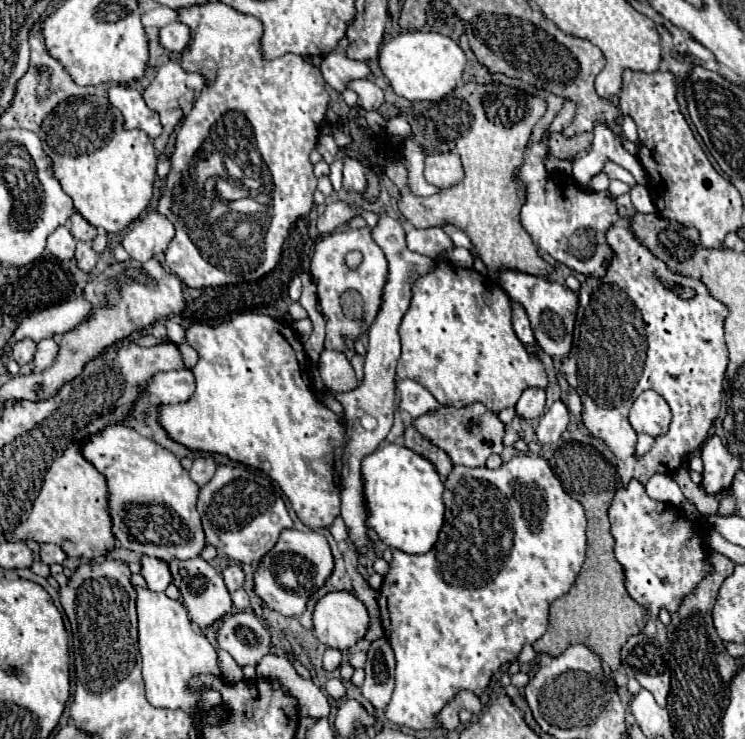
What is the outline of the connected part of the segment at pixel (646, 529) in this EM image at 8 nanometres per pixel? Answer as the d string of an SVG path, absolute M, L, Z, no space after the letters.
M632 481L614 495L608 515L616 539L616 559L626 571L626 589L650 615L658 615L660 607L666 607L670 613L678 609L682 597L710 573L704 539L700 537L702 523L698 521L698 525L694 525L686 521L676 507L650 499L638 481Z

